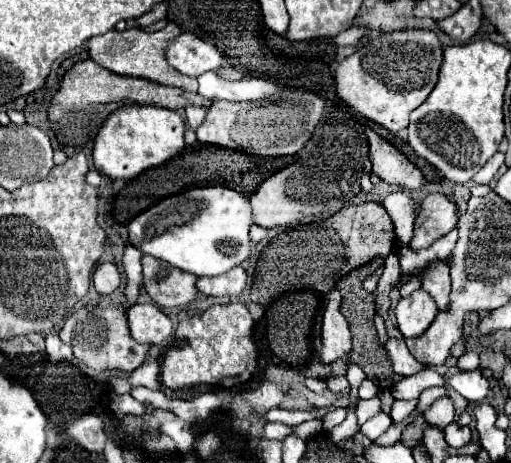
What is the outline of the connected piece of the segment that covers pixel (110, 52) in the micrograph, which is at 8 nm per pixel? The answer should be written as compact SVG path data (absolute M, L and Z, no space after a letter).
M169 22L159 32L145 32L141 28L127 28L123 32L111 30L103 36L95 36L89 40L89 54L91 54L91 60L95 60L99 66L103 66L111 72L117 72L123 76L147 78L147 80L153 80L153 82L159 82L165 86L177 86L187 92L197 92L197 80L189 78L185 74L179 74L179 70L169 66L167 56L165 56L169 42L181 34L183 34L183 28L175 22Z

